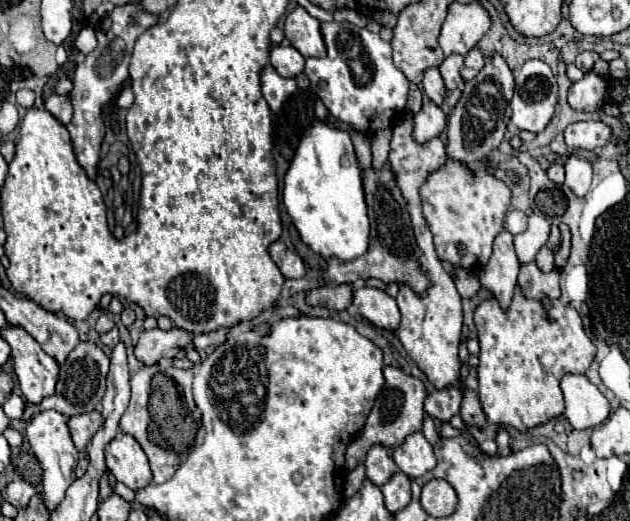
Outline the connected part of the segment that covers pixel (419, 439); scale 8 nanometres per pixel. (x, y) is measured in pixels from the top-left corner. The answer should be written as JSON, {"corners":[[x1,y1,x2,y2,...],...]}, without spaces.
{"corners":[[420,431,406,437,406,441,394,447,394,463,408,477,420,477,426,471,434,469,436,457,432,453,432,445,424,439]]}

